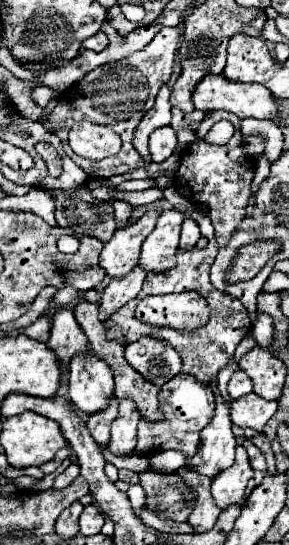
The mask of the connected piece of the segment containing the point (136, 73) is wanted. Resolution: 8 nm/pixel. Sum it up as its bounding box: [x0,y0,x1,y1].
[45,27,181,179]

